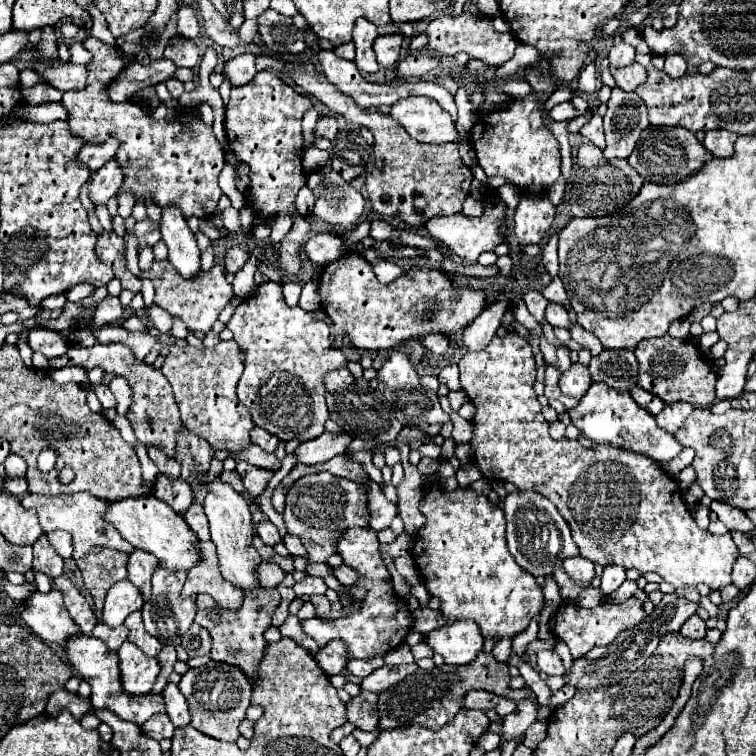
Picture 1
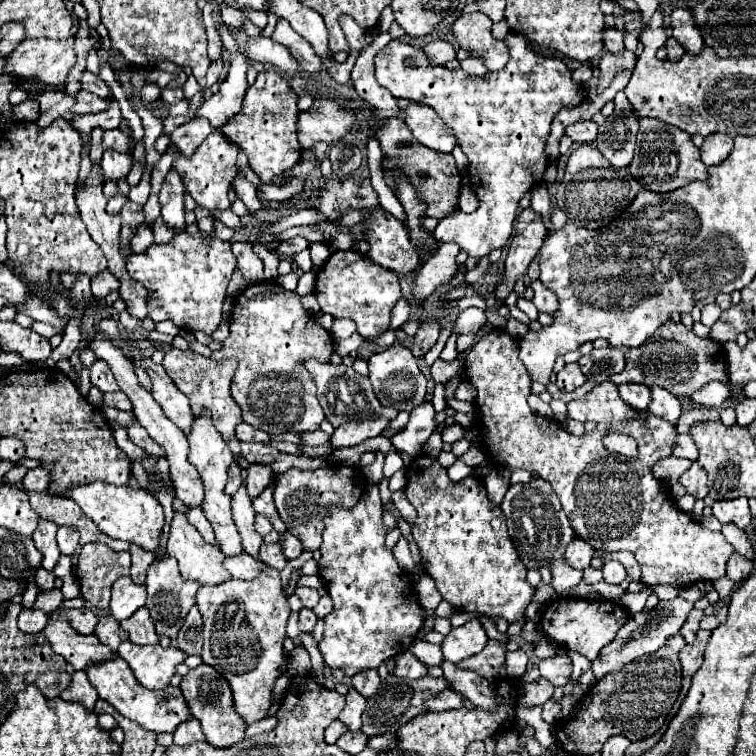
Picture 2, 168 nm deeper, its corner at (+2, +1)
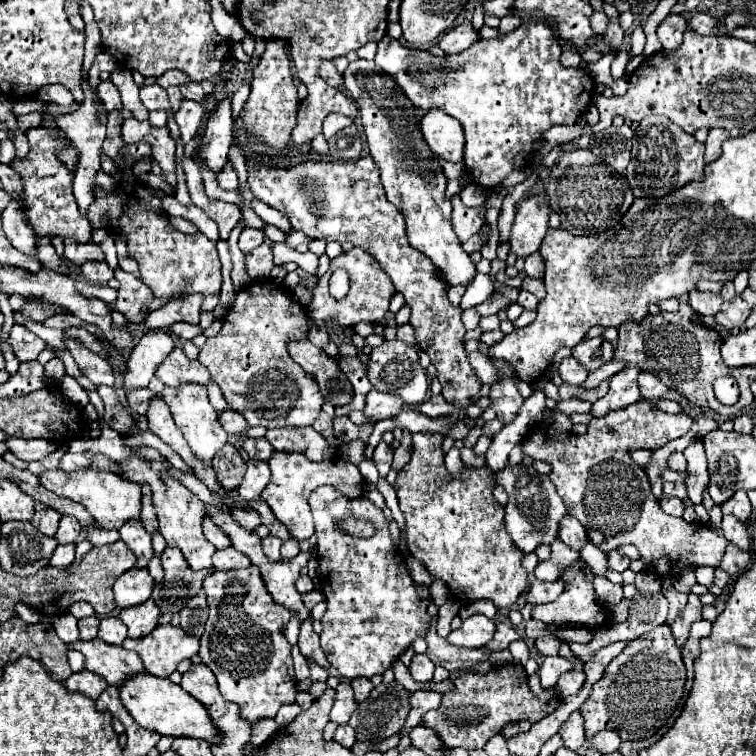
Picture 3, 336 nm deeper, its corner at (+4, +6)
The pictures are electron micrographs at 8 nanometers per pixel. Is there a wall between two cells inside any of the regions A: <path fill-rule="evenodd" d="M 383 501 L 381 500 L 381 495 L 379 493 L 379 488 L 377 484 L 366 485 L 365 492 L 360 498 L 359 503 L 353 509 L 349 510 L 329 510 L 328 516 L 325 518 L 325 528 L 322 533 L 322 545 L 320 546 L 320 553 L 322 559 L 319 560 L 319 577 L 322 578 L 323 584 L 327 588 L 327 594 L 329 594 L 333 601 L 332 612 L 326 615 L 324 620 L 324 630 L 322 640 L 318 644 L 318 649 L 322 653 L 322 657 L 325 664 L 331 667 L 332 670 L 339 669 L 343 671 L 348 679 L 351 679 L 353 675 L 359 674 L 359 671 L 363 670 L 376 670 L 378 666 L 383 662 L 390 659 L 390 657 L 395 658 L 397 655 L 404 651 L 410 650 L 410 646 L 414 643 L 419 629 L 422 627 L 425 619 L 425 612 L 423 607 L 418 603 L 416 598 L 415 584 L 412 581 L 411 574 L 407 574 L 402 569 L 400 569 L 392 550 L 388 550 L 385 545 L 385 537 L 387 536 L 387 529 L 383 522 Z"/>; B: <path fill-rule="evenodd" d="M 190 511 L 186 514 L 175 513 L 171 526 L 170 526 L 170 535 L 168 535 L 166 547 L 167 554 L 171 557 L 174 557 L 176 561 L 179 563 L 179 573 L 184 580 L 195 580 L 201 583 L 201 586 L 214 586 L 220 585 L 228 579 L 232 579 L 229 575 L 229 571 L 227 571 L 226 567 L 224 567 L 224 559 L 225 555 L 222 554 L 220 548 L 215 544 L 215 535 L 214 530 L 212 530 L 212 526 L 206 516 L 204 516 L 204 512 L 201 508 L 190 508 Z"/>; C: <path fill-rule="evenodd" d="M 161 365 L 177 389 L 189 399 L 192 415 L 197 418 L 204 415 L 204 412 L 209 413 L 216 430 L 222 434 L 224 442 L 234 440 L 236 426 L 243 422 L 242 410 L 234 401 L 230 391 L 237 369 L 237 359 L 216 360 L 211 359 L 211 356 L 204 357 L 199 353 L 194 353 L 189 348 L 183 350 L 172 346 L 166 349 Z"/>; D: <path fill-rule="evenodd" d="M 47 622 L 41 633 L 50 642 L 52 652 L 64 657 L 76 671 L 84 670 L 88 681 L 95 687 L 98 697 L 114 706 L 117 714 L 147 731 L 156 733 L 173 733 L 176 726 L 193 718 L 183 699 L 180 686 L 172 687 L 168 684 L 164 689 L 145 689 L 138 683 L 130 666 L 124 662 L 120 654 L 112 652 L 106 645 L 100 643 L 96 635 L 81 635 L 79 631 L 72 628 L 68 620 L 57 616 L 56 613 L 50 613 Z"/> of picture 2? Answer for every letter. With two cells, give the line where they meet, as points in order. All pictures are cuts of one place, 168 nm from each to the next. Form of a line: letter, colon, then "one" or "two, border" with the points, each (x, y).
A: one
B: two, border (187, 515), (186, 519), (197, 532), (208, 543), (214, 544)
C: one
D: two, border (116, 653), (110, 658), (90, 662), (84, 669)

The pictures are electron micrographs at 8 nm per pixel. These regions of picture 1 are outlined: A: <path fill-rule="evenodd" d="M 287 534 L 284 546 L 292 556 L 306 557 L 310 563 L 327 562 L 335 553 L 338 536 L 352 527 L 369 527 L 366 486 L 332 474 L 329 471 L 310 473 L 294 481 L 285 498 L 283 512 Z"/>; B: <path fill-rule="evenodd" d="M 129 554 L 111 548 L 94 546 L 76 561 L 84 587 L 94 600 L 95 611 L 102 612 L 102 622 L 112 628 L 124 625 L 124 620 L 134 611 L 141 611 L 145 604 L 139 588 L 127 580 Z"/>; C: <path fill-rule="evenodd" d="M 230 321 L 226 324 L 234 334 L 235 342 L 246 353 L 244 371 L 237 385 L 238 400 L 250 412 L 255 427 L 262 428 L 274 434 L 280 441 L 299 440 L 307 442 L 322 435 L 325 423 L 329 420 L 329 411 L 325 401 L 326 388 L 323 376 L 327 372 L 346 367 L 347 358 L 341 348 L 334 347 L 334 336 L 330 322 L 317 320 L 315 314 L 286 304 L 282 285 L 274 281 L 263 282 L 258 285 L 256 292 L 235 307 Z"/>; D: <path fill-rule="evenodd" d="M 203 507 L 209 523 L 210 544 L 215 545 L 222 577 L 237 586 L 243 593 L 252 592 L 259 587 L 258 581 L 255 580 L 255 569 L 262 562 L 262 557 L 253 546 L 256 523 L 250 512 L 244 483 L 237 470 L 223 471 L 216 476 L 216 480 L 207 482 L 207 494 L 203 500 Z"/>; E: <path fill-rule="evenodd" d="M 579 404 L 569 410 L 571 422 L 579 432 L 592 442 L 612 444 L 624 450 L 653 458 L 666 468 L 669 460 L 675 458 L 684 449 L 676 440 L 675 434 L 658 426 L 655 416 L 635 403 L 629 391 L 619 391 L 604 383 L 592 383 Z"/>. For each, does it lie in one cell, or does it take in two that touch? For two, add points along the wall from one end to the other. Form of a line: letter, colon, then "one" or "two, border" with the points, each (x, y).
A: two, border (288, 533), (292, 533), (300, 540), (305, 547), (306, 557)
B: two, border (126, 579), (116, 581), (107, 590), (102, 611)
C: one
D: two, border (221, 474), (220, 478), (222, 480), (239, 493), (245, 495)
E: one

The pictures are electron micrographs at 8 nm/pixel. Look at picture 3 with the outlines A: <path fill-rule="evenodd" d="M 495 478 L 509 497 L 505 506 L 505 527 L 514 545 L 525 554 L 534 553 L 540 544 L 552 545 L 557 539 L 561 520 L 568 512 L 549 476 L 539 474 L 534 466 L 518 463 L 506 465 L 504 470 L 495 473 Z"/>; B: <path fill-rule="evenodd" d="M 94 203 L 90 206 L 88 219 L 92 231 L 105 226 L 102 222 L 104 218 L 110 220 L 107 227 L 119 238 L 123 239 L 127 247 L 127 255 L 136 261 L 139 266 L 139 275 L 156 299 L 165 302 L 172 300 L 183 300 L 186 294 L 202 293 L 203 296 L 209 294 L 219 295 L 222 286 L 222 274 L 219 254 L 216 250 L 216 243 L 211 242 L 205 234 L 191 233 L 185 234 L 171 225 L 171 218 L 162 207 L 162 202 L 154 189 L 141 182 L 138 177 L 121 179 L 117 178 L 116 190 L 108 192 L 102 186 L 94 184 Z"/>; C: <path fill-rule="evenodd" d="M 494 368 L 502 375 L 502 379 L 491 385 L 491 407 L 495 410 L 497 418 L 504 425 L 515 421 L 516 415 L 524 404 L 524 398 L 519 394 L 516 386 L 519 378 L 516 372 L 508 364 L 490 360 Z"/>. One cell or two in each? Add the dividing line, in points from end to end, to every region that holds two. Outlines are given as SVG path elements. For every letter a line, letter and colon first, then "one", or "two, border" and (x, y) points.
A: one
B: one
C: one

